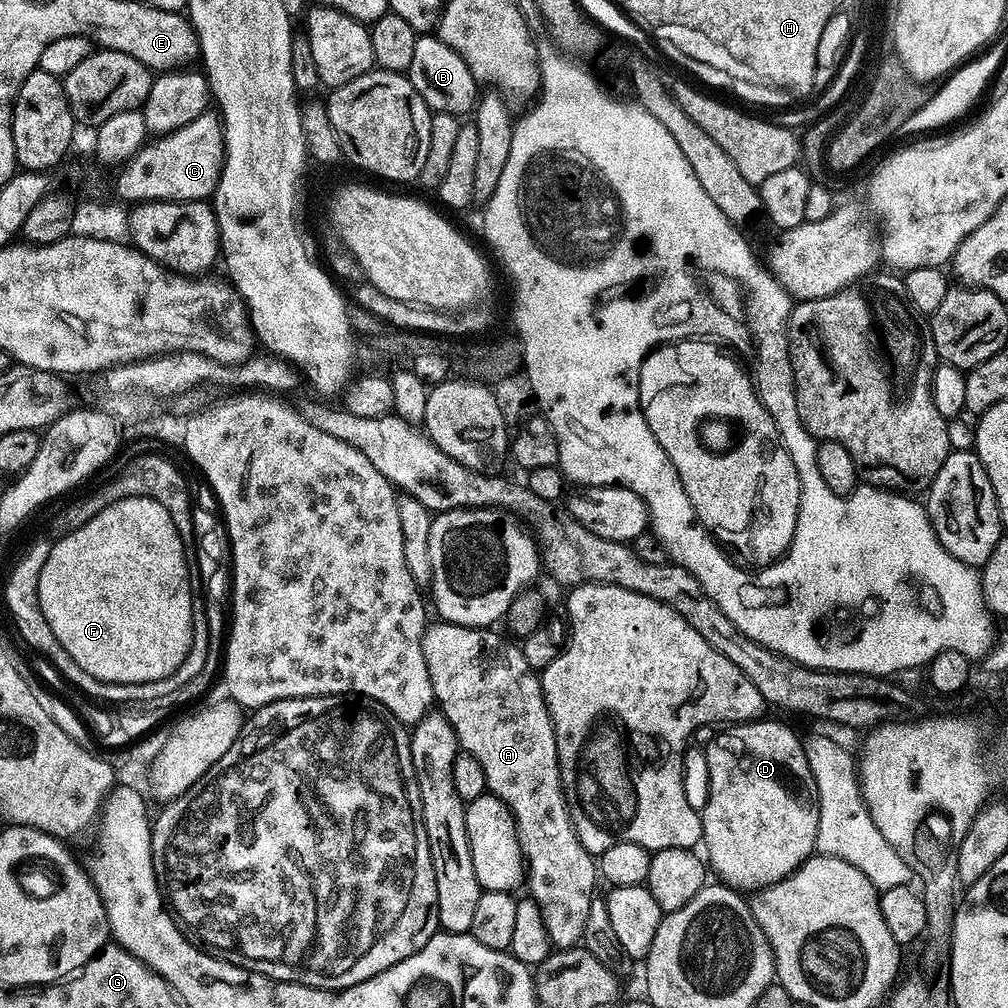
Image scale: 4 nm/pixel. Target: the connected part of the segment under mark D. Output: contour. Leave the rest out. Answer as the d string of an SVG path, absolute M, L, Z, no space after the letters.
M761 718L725 727L708 744L704 764L708 767L708 801L700 812L704 827L702 848L708 851L706 864L717 872L727 887L752 894L797 872L816 852L818 838L818 794L806 762L801 737L776 720Z

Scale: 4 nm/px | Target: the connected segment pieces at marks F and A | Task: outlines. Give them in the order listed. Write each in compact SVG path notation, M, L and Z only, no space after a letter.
M127 496L110 506L106 506L98 514L89 516L82 526L65 531L60 541L52 544L50 554L42 566L42 574L38 574L38 602L41 603L42 614L45 615L50 629L62 642L62 650L70 654L94 678L106 683L146 683L156 679L164 679L174 674L181 666L191 648L192 642L192 576L188 573L188 552L186 542L178 534L178 526L174 526L174 518L170 518L170 510L162 506L162 502L154 502L149 496Z
M429 623L424 629L422 654L426 658L426 670L430 670L432 695L438 711L450 722L457 745L478 758L482 774L486 774L488 792L497 796L516 820L520 850L526 861L526 888L532 891L529 892L531 899L542 910L553 949L575 948L584 939L586 914L590 914L590 902L597 895L598 864L592 853L582 846L568 813L560 781L556 735L544 692L540 689L540 677L526 662L523 647L503 640L496 630L435 623Z

